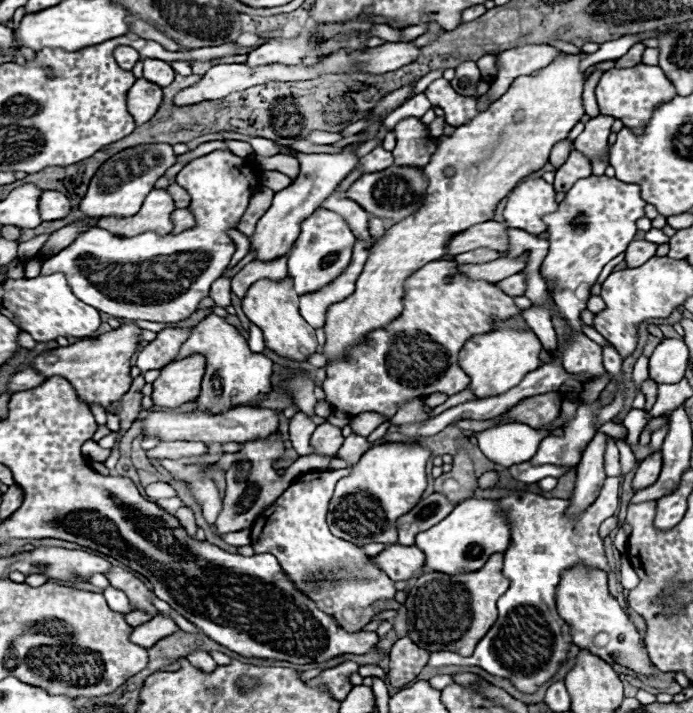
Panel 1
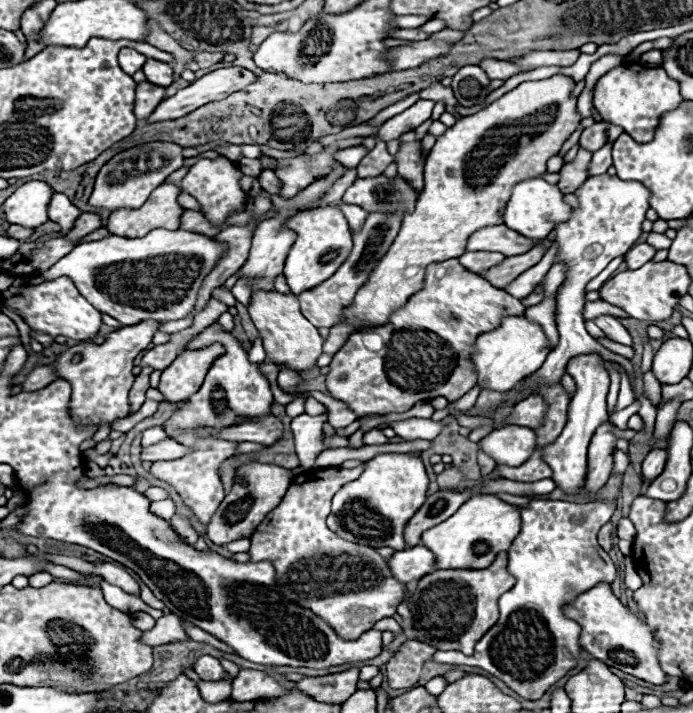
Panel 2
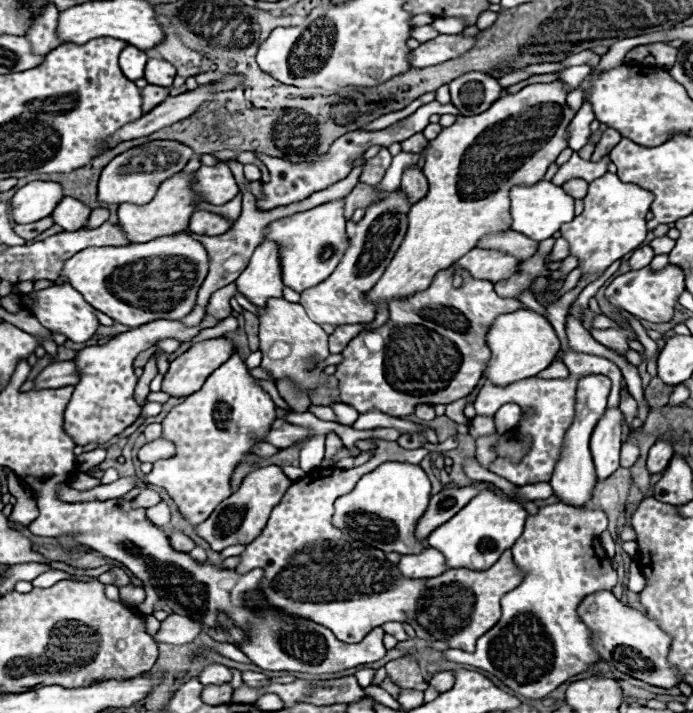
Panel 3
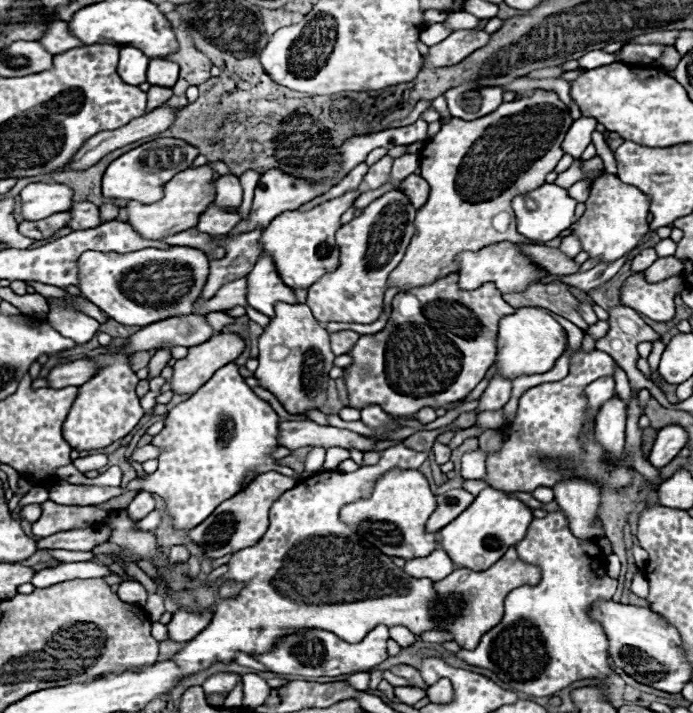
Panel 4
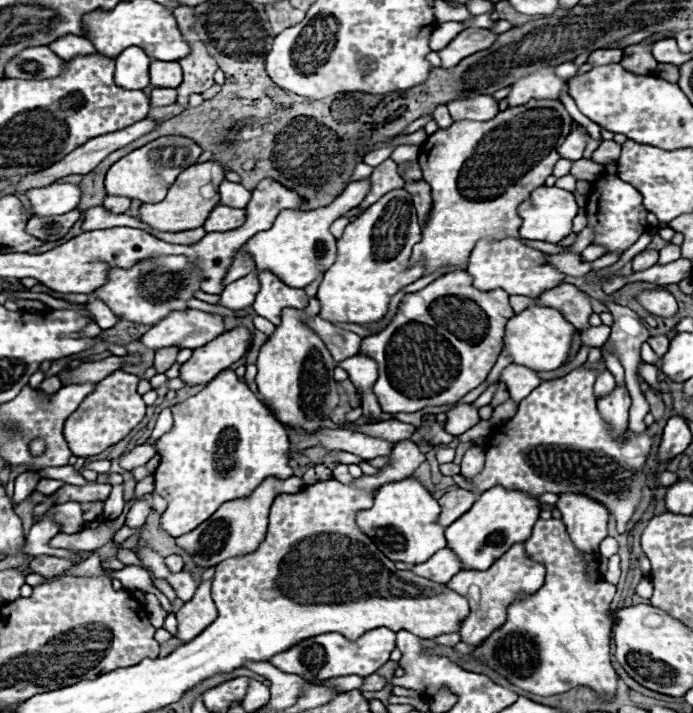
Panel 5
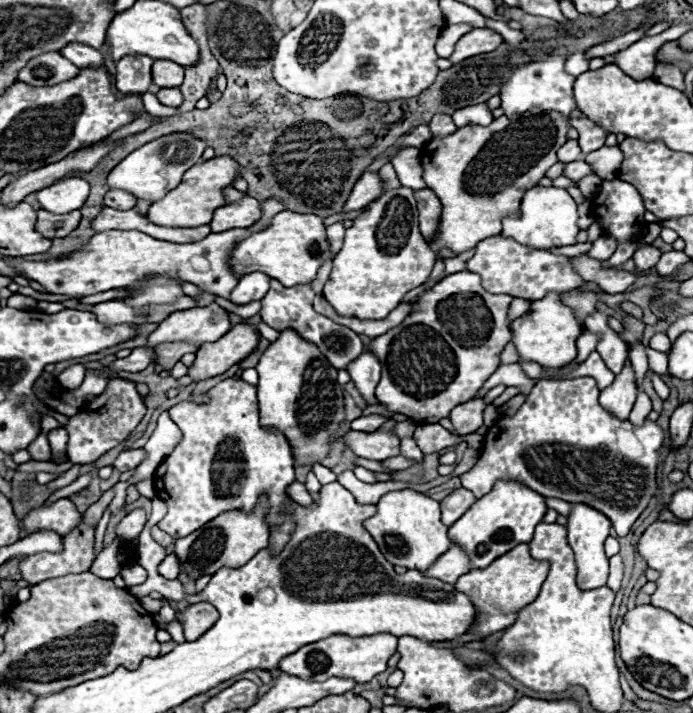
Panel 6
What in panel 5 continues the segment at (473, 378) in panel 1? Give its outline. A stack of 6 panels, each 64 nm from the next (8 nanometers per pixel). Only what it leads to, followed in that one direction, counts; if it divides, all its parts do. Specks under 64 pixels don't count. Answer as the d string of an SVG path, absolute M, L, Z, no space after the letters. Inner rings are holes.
M532 304L528 310L512 316L508 320L504 348L512 354L514 364L526 366L530 370L556 370L570 356L574 332L576 332L576 328L564 318L564 314L560 310L542 306L542 304Z

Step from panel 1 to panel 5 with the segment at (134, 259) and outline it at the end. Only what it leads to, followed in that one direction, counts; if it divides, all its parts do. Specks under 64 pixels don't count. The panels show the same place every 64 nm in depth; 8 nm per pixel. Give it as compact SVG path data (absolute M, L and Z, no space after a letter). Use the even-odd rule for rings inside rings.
M228 180L220 184L220 196L222 196L220 204L226 204L226 206L244 208L250 202L250 192L242 184L234 184ZM184 256L168 258L148 258L138 262L130 270L110 270L108 282L94 292L104 300L122 320L138 324L156 324L172 310L186 310L186 302L192 298L192 292L198 290L198 278L192 274L192 266Z

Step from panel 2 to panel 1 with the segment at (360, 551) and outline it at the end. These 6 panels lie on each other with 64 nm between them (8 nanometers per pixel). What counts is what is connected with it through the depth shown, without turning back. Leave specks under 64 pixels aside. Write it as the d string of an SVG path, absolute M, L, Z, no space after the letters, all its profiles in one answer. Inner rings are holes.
M315 470L302 474L252 526L252 548L256 554L272 554L280 562L284 574L296 582L296 588L308 594L320 610L336 620L348 632L360 632L380 612L372 608L378 600L394 600L394 582L370 562L370 554L352 542L340 540L326 528L328 504L332 490L350 470Z

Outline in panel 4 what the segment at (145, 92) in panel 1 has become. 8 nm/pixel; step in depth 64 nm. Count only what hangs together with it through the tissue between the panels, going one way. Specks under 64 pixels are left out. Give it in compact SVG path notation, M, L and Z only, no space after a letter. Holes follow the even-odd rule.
M152 86L148 90L148 112L152 112L154 108L164 106L168 100L172 98L172 88L162 88L162 86Z

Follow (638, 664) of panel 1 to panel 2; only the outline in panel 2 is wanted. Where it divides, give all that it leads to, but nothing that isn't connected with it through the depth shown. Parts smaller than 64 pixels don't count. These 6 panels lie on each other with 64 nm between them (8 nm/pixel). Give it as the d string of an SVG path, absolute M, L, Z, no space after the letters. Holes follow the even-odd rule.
M598 584L592 590L578 594L570 606L564 606L564 614L582 626L580 644L588 654L602 660L610 668L618 668L650 684L666 684L668 674L660 668L656 634L646 622L642 622L630 608L612 594L608 584Z

